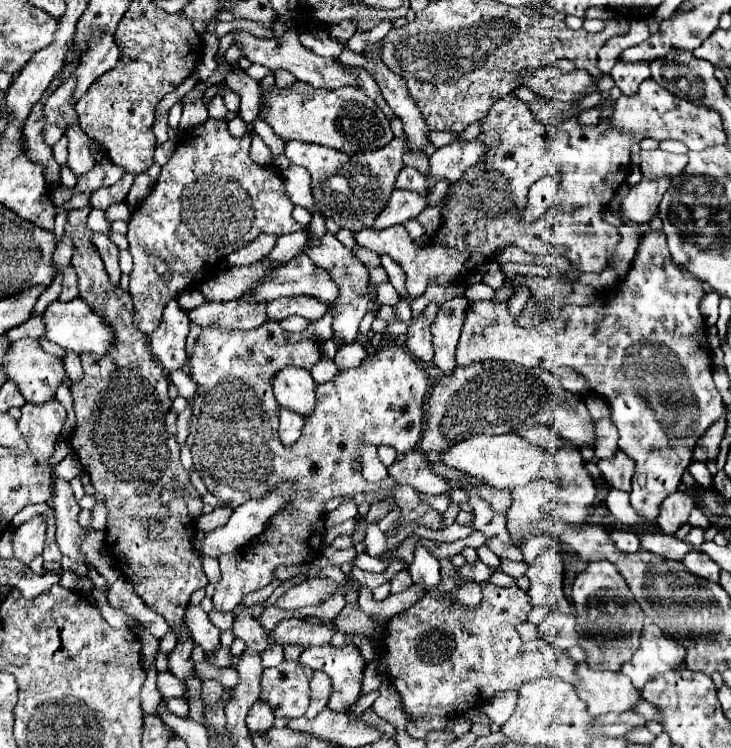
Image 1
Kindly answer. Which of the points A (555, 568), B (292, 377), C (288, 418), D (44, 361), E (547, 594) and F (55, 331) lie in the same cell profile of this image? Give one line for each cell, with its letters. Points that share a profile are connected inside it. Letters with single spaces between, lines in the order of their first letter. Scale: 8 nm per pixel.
A E
B
C
D
F

